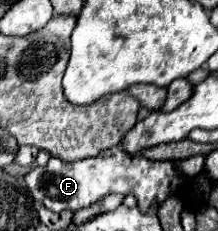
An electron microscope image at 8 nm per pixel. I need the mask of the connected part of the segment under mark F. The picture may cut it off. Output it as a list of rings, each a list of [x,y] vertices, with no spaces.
[[[108,148],[98,156],[82,158],[78,162],[62,162],[60,158],[50,158],[46,166],[34,166],[24,178],[26,188],[34,200],[42,202],[52,212],[62,210],[80,210],[94,200],[104,198],[106,194],[132,194],[138,200],[138,208],[146,212],[154,200],[164,202],[170,194],[176,194],[184,186],[184,178],[174,170],[174,164],[168,160],[148,160],[144,156],[126,156],[120,148]]]

